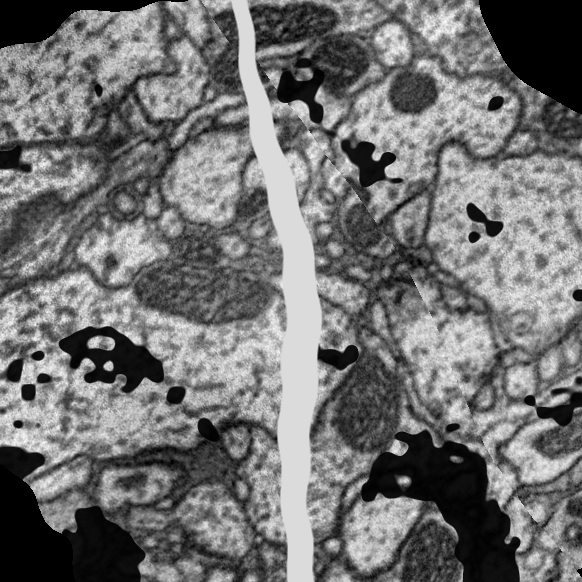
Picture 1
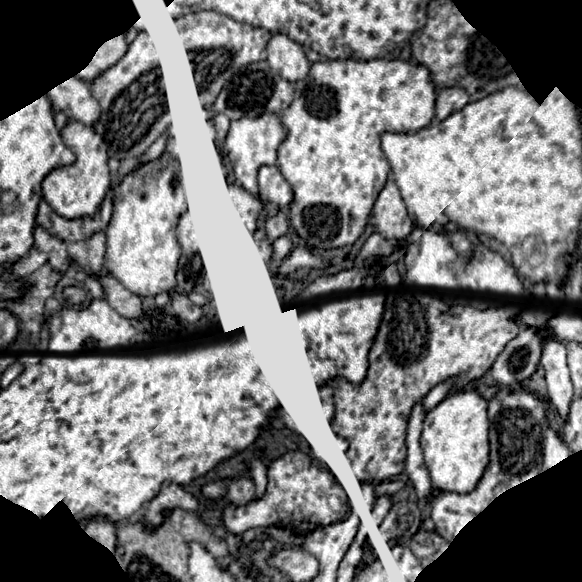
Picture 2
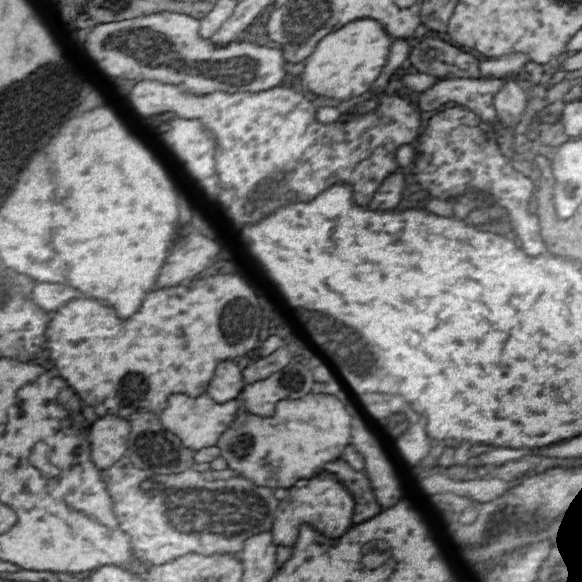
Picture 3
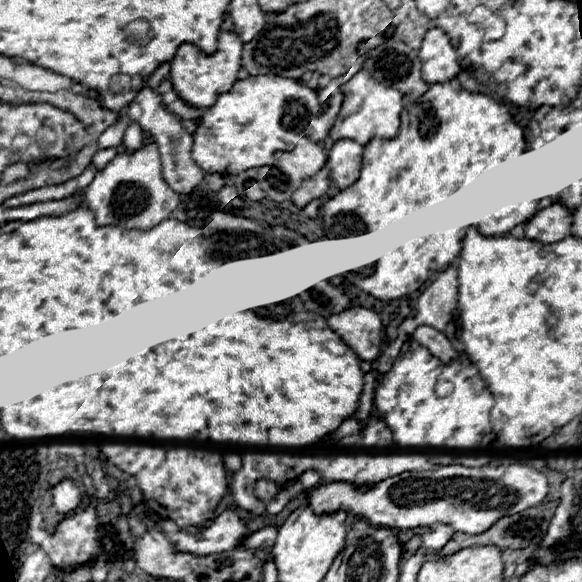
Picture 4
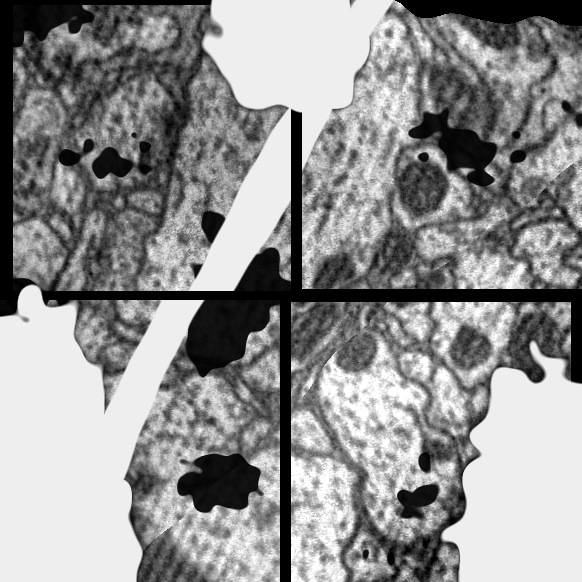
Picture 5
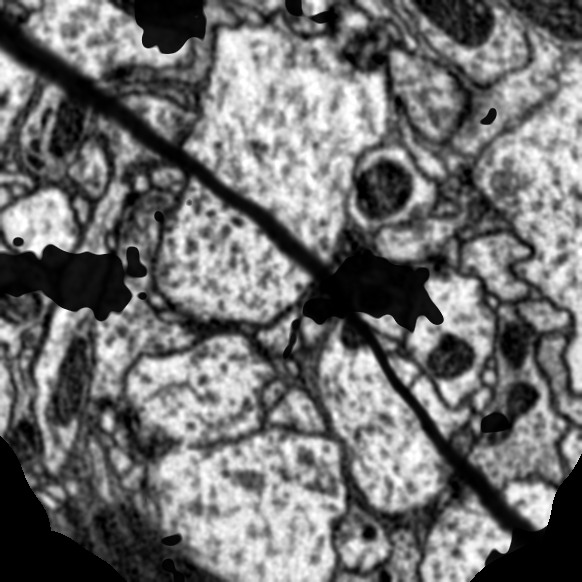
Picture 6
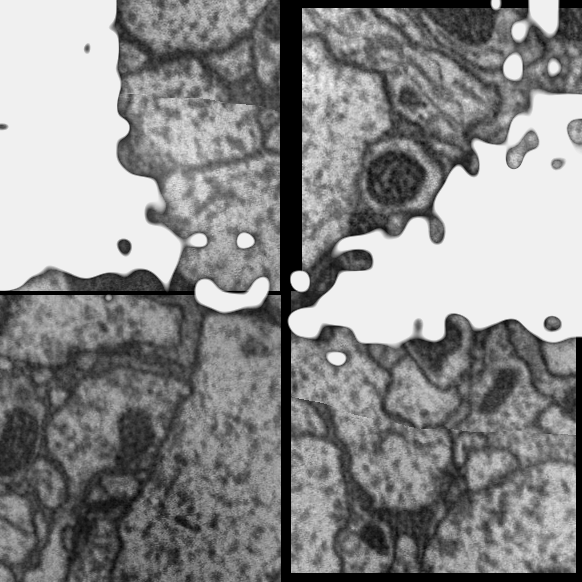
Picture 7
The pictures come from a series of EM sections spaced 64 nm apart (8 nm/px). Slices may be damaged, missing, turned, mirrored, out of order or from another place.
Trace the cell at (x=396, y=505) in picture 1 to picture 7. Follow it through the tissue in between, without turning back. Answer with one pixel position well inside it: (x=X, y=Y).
(x=2, y=527)

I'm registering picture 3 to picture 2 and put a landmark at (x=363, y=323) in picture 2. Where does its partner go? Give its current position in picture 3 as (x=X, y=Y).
(x=291, y=231)

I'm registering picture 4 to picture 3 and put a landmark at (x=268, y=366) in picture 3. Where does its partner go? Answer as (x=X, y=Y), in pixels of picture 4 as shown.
(x=308, y=190)

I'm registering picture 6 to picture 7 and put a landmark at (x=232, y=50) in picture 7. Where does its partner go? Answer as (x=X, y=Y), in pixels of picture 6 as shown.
(x=277, y=329)

